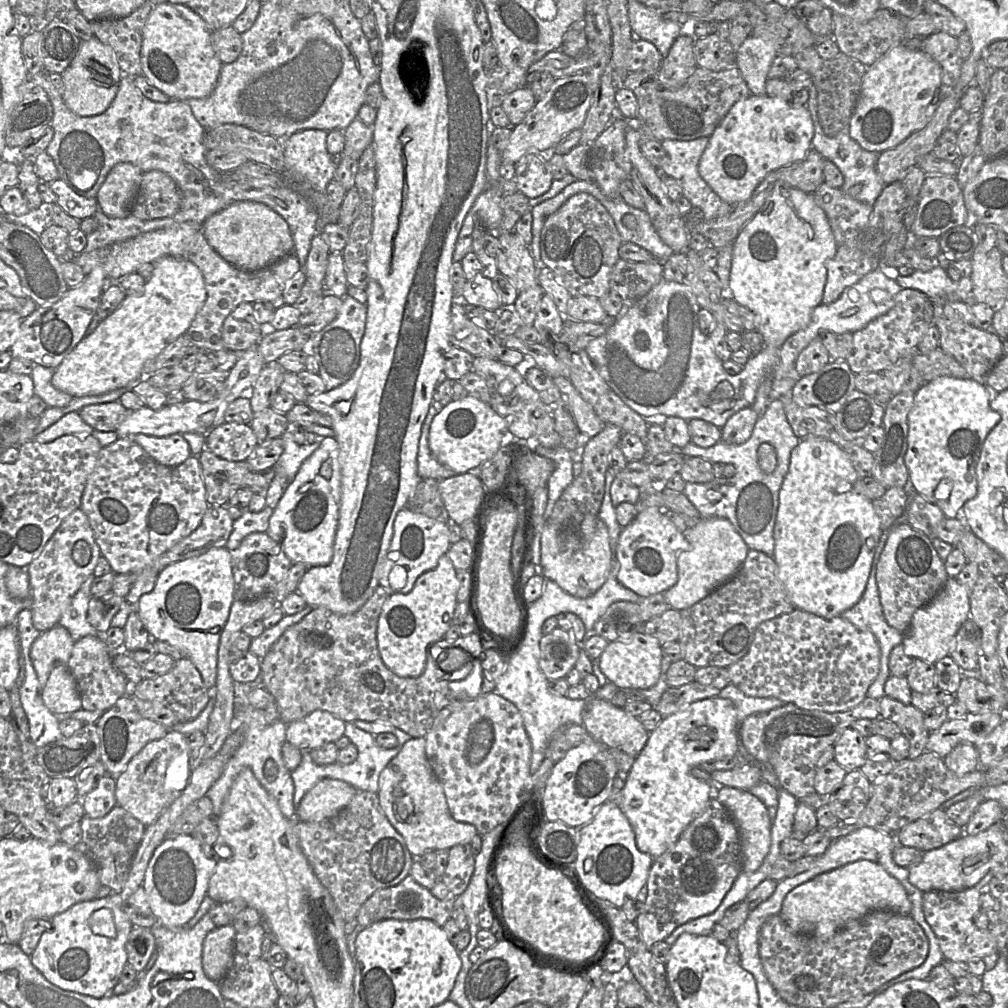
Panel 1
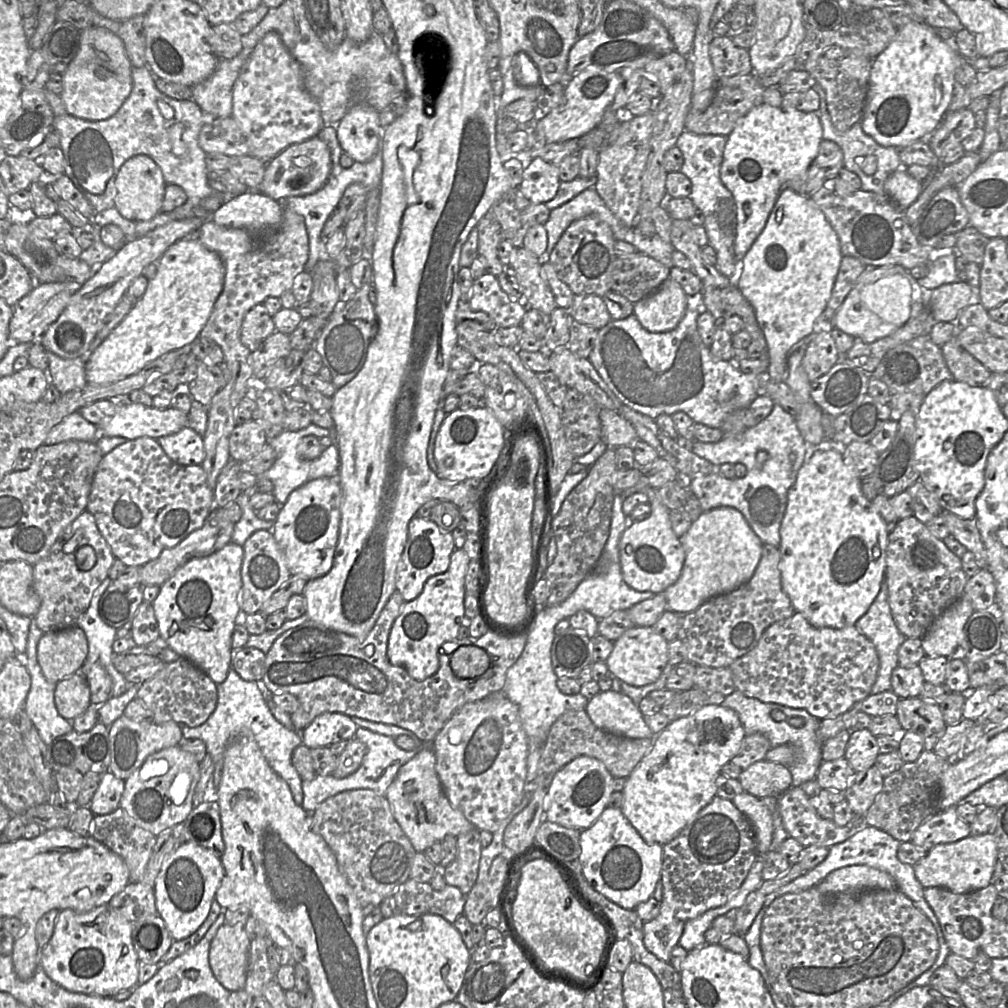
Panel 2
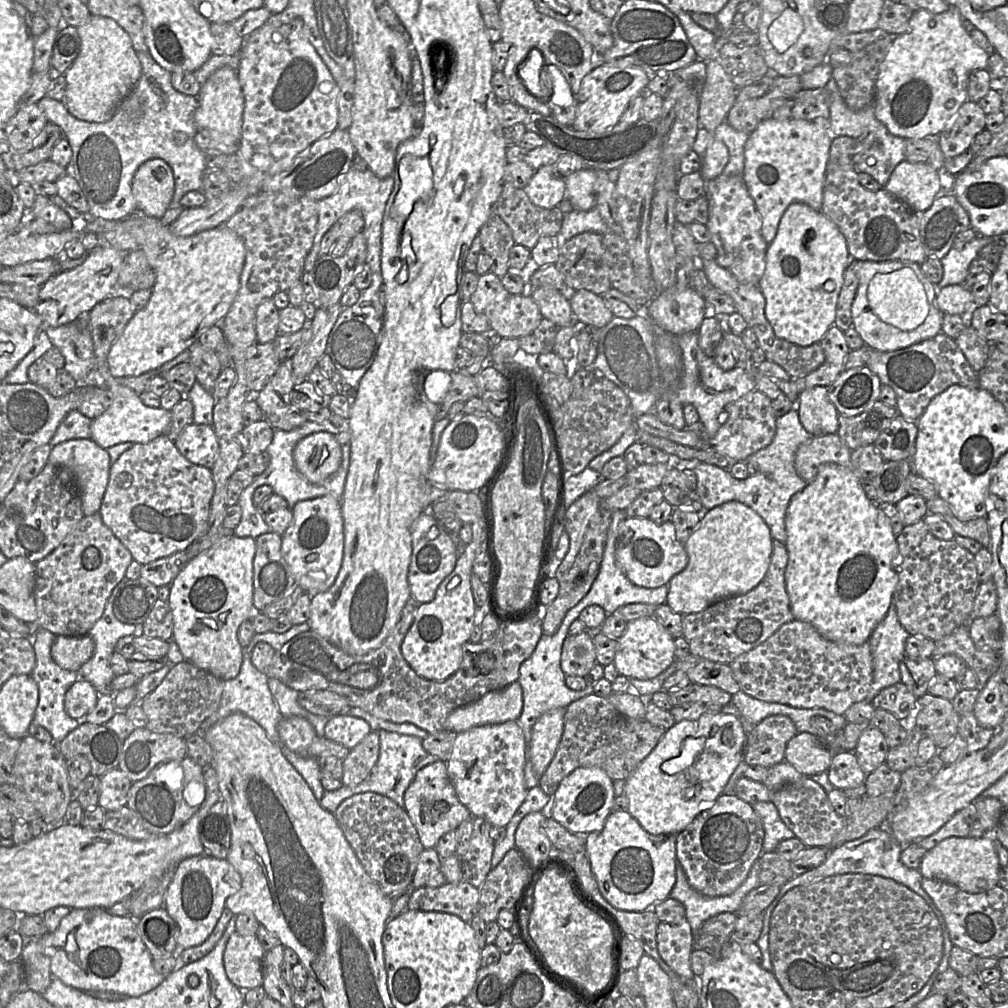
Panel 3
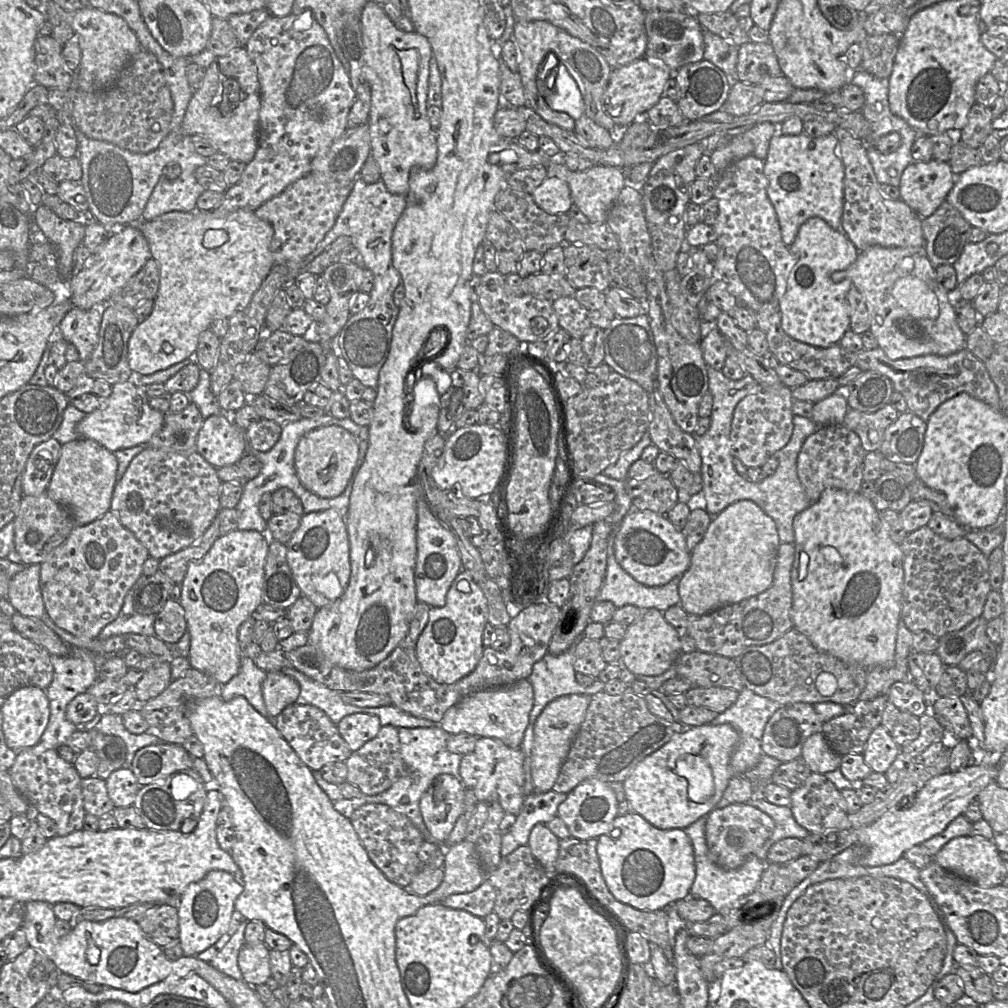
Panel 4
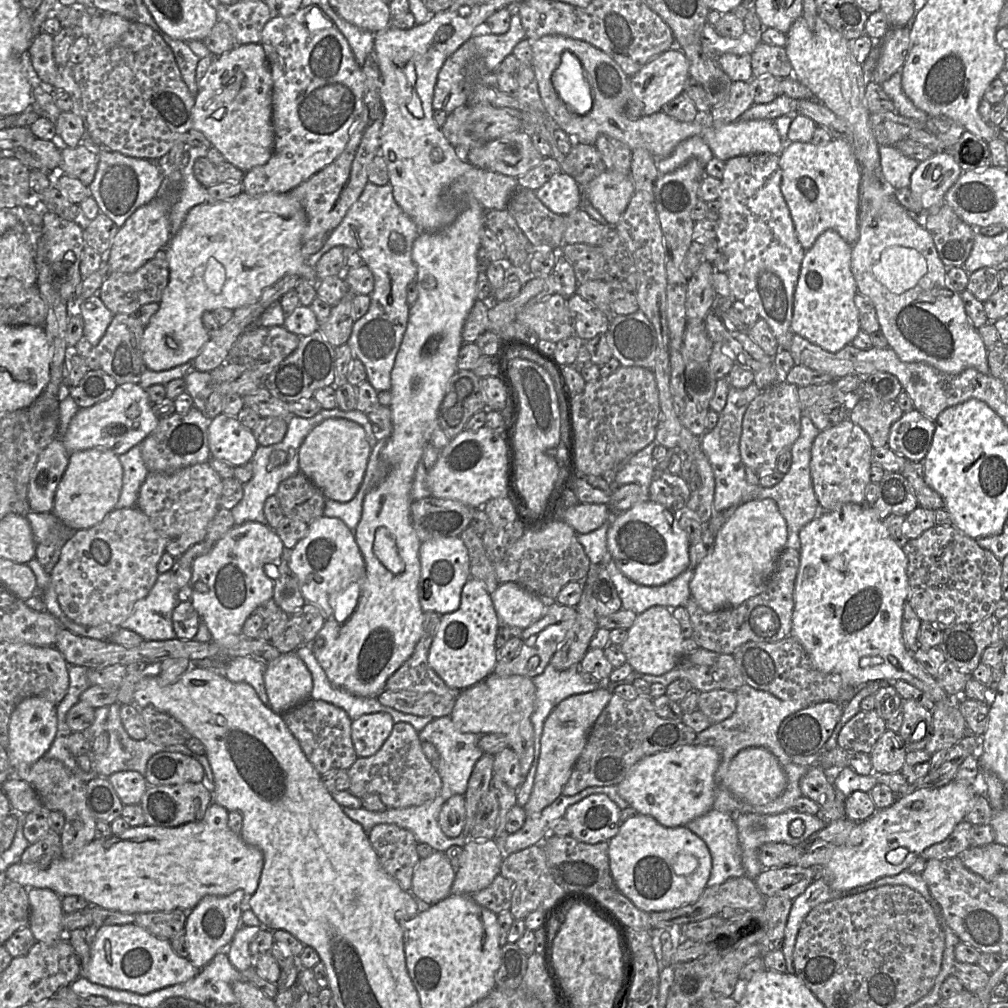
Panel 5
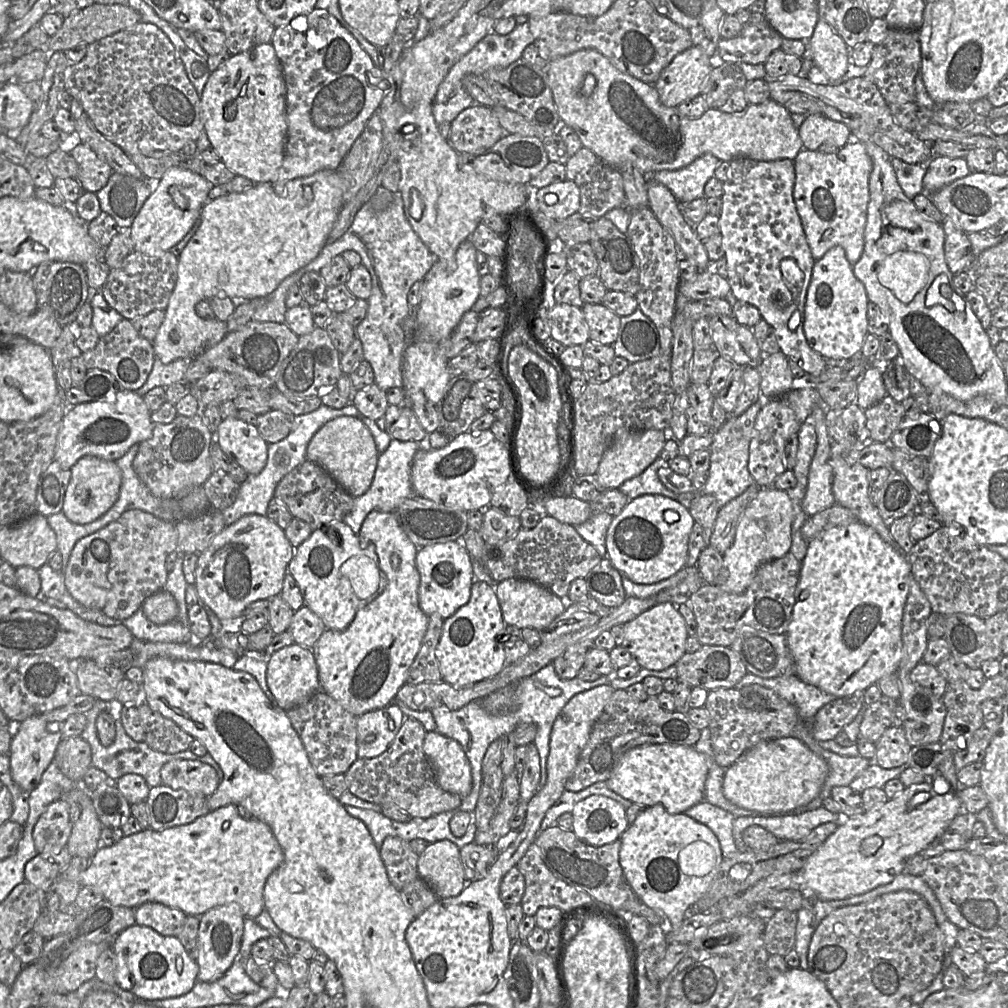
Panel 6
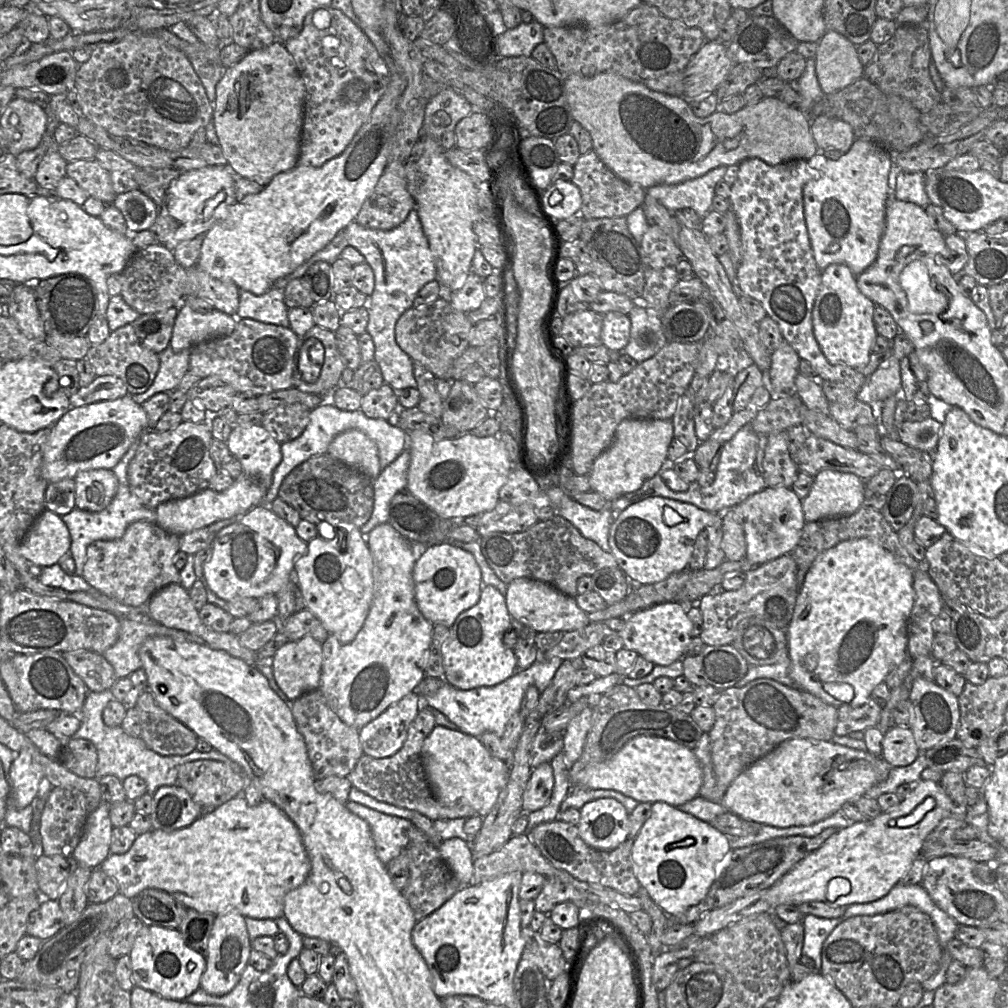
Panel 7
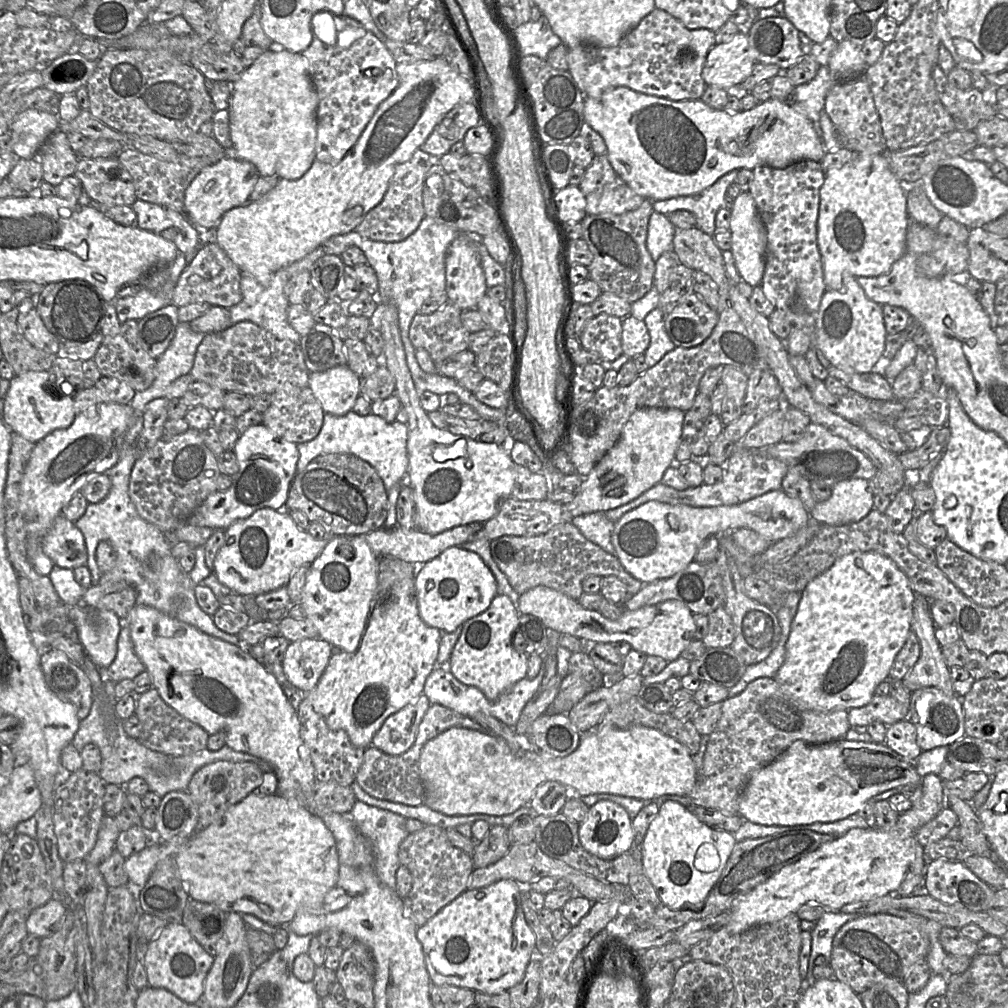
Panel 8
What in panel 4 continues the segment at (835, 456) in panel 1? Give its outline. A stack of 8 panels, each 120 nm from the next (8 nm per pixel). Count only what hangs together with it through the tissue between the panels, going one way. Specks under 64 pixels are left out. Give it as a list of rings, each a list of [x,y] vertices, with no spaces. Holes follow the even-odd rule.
[[[829,488],[823,491],[820,498],[807,509],[797,514],[793,519],[795,557],[791,569],[792,608],[791,619],[793,628],[805,635],[818,649],[829,653],[836,658],[870,669],[874,666],[889,666],[893,663],[896,648],[896,636],[901,619],[904,569],[903,554],[900,545],[890,537],[881,518],[881,513],[874,504],[860,492],[848,492]]]

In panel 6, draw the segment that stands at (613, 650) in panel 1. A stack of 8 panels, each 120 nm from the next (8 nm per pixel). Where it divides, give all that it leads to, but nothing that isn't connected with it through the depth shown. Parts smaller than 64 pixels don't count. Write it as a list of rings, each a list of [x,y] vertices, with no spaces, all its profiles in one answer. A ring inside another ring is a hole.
[[[669,602],[658,604],[624,624],[621,646],[631,653],[639,665],[648,670],[662,671],[675,665],[686,653],[686,623],[677,607]]]

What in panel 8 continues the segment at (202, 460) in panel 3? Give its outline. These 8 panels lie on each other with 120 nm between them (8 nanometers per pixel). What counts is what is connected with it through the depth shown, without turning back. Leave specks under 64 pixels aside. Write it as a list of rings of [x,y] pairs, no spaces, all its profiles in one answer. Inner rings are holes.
[[[261,423],[240,434],[233,452],[238,471],[232,476],[231,486],[227,490],[210,494],[188,518],[188,525],[227,529],[237,520],[247,518],[261,508],[286,508],[289,488],[297,473],[297,444],[279,437]]]

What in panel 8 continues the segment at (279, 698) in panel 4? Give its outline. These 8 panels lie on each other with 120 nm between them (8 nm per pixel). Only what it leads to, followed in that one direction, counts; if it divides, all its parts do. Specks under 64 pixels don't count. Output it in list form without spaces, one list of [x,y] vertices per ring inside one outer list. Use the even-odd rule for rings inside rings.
[[[306,638],[290,642],[281,662],[288,681],[302,692],[313,690],[334,650],[329,642],[321,638]]]

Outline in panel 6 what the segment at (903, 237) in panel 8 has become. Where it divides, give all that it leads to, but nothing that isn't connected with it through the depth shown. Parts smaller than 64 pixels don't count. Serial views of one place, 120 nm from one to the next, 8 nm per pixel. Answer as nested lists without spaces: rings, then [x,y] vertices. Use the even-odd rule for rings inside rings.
[[[862,142],[847,143],[842,148],[839,148],[838,151],[835,153],[823,153],[819,150],[811,151],[803,148],[793,161],[796,174],[793,197],[814,259],[819,260],[829,249],[836,245],[839,245],[844,248],[846,257],[850,264],[852,266],[855,265],[860,259],[864,249],[864,232],[867,223],[867,213],[869,204],[869,178],[873,168],[872,160],[866,151],[865,145]]]

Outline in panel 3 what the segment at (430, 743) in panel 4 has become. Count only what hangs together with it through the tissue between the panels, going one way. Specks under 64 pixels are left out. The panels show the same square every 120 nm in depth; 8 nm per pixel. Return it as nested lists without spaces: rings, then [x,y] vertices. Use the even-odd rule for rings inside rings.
[[[380,730],[378,733],[380,741],[379,757],[369,777],[356,786],[343,785],[337,790],[325,791],[319,801],[320,805],[325,810],[334,813],[345,799],[363,792],[374,792],[385,795],[398,806],[403,808],[405,791],[414,780],[417,772],[423,767],[439,760],[423,748],[423,739],[419,737],[398,734],[385,730]]]

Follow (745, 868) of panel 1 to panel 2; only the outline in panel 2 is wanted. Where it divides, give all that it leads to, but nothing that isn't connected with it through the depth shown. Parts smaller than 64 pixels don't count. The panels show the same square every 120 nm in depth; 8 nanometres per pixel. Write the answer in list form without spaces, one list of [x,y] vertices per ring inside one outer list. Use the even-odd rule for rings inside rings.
[[[745,791],[736,795],[732,802],[748,818],[753,827],[758,855],[766,853],[770,850],[773,837],[773,819],[767,806],[761,798]]]

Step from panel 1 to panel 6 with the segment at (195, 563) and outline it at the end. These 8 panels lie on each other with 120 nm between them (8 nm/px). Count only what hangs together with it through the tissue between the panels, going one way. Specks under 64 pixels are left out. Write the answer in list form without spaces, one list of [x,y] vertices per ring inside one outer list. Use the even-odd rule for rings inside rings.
[[[248,514],[226,526],[214,537],[209,547],[199,554],[195,571],[195,585],[200,600],[209,606],[220,621],[243,619],[244,609],[252,602],[280,595],[288,564],[295,548],[287,539],[284,530],[267,516]]]

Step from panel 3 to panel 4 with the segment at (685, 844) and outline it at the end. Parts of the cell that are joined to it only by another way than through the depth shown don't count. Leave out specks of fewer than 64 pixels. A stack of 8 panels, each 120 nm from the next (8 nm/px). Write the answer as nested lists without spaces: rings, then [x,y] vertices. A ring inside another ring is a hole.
[[[746,803],[716,807],[706,818],[705,837],[713,861],[723,869],[736,869],[756,852],[771,837],[773,819],[759,809]]]

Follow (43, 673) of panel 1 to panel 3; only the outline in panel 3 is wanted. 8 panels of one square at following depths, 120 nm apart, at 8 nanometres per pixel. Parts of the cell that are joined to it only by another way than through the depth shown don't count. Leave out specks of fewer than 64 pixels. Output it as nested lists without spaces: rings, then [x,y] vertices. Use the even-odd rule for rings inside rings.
[[[89,634],[79,636],[56,636],[52,647],[53,660],[63,669],[79,671],[92,657],[94,641]]]

